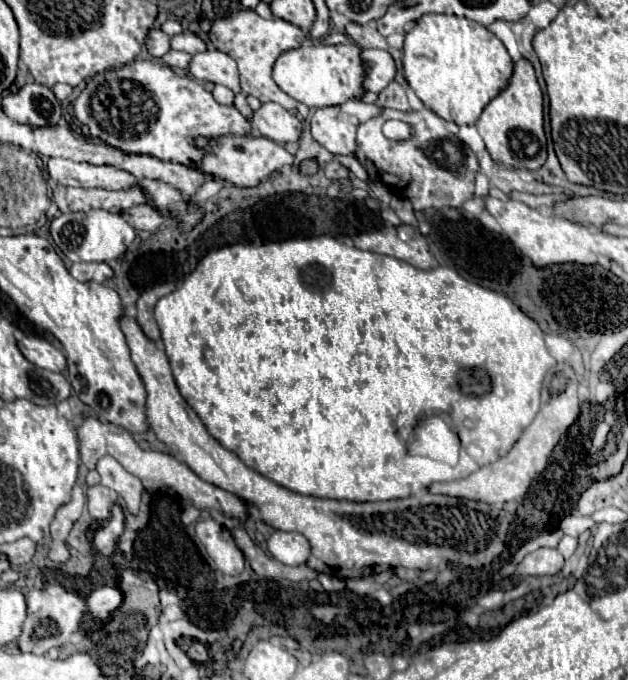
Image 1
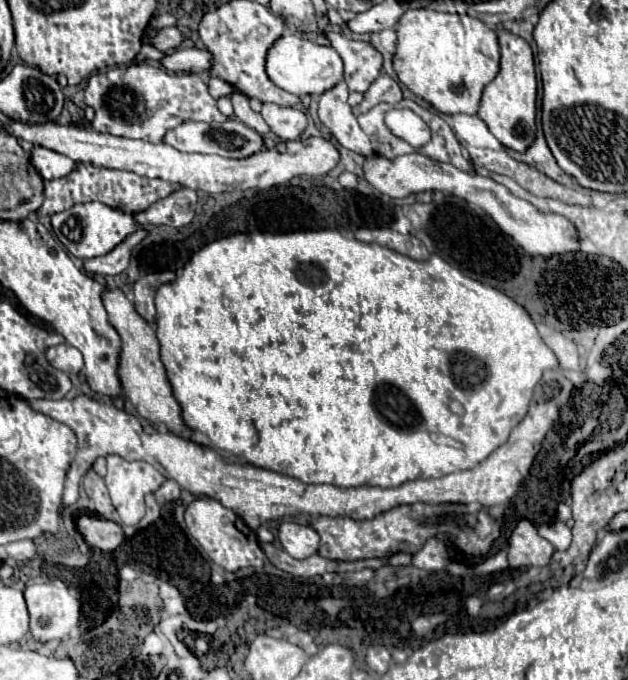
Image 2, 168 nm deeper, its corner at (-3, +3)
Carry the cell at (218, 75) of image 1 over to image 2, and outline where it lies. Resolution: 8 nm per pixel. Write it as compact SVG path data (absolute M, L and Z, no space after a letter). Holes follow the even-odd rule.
M174 49L160 59L160 65L176 73L204 73L210 71L212 55L206 49Z

